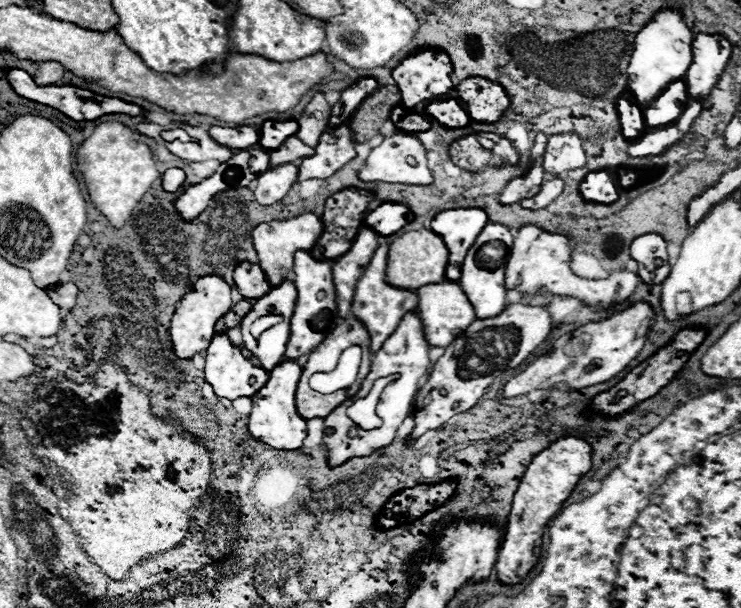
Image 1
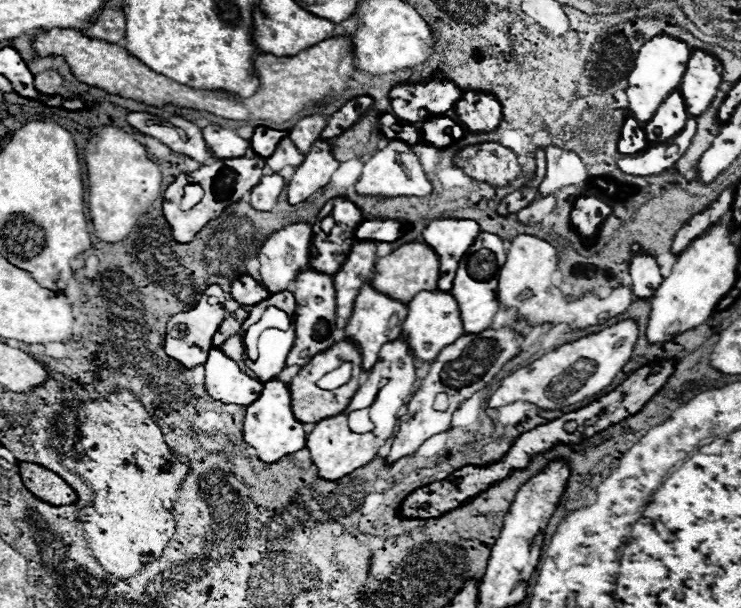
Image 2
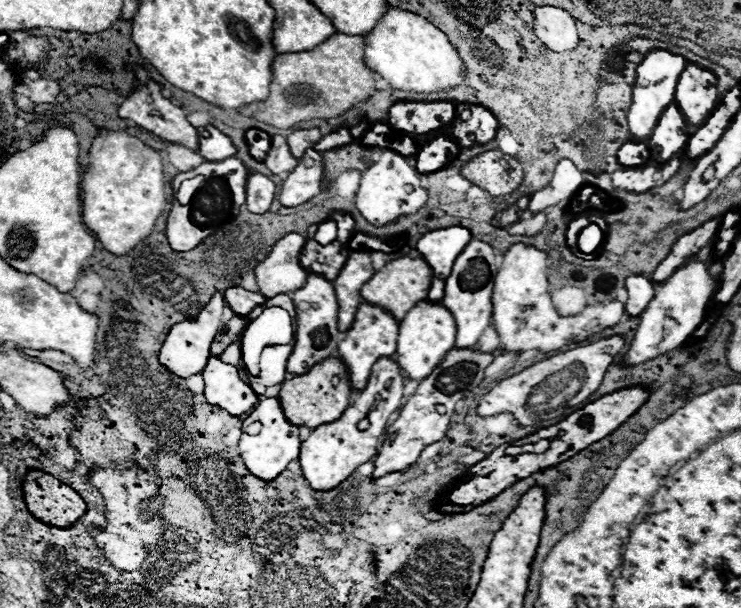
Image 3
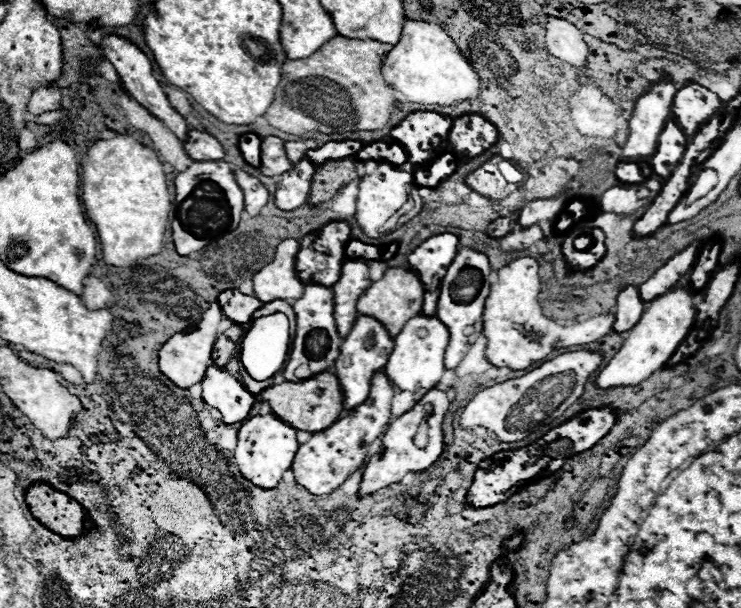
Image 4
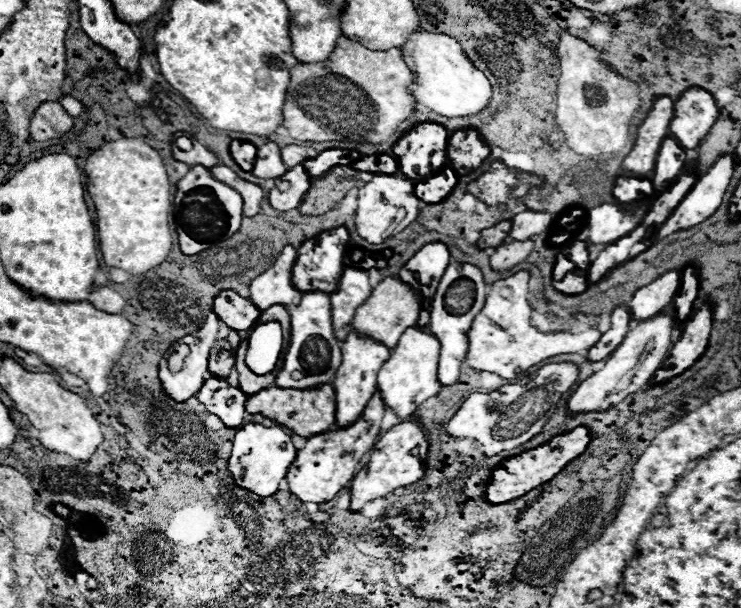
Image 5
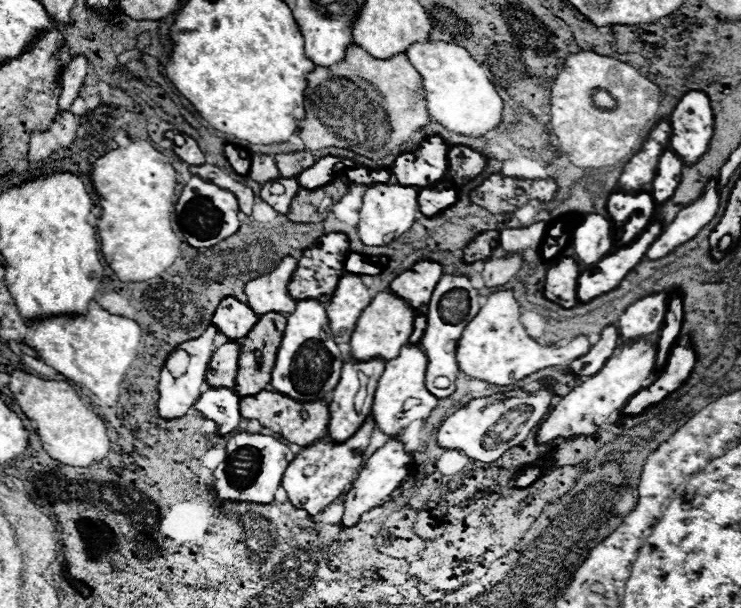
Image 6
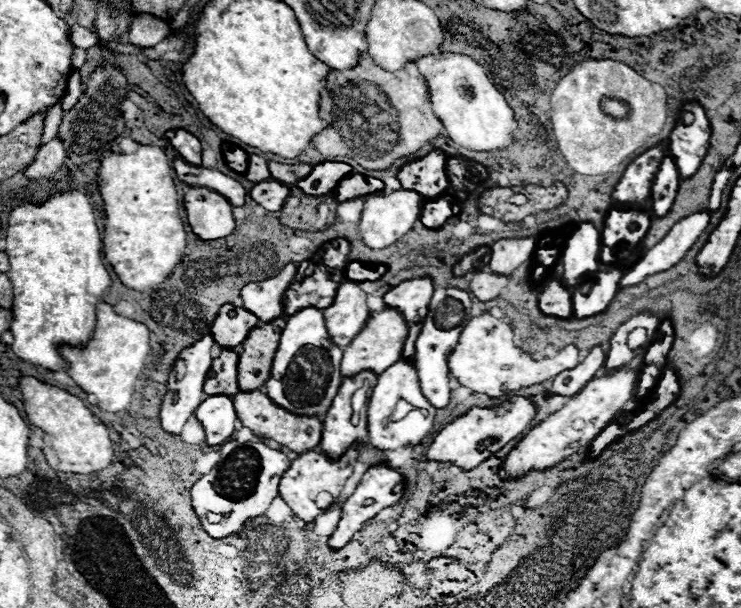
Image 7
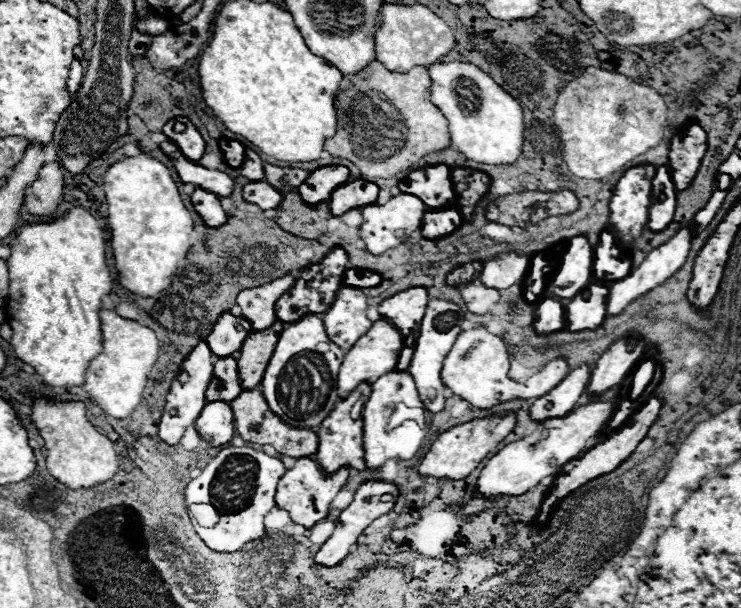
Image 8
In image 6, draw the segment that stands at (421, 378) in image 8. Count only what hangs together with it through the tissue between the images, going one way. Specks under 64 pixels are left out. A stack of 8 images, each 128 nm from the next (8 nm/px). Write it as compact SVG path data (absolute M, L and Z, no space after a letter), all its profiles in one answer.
M444 274L430 298L428 304L428 326L424 330L424 336L420 338L420 346L428 356L428 368L426 368L426 388L428 392L432 392L436 398L448 398L454 392L454 386L446 388L446 390L438 390L434 386L434 380L438 376L448 378L450 382L456 380L458 374L458 364L456 364L456 344L460 340L462 330L466 328L466 324L478 314L480 310L480 296L478 290L472 288L470 280L466 276L450 276Z

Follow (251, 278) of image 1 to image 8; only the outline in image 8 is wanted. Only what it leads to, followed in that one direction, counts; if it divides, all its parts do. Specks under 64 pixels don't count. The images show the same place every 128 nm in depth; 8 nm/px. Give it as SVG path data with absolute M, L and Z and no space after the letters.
M224 312L216 322L216 328L210 332L206 344L216 356L226 358L242 348L248 332L252 332L252 324L246 318Z

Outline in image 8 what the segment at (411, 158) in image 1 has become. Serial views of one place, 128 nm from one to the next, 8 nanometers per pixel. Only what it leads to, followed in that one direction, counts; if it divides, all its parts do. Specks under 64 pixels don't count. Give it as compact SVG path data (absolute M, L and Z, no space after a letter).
M398 194L394 196L388 204L378 206L378 204L370 204L362 208L362 226L360 226L360 238L366 244L366 250L374 256L384 254L386 250L396 248L398 244L404 242L404 238L408 238L414 230L418 230L422 226L422 218L426 214L426 204L420 202L416 196L408 196L408 194Z

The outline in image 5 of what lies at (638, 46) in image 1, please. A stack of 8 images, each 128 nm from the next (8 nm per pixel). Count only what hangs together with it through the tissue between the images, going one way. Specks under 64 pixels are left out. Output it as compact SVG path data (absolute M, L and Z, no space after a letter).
M662 96L654 102L648 118L638 126L638 136L632 152L622 162L622 172L630 176L644 176L654 170L658 148L668 136L668 126L672 122L674 102Z

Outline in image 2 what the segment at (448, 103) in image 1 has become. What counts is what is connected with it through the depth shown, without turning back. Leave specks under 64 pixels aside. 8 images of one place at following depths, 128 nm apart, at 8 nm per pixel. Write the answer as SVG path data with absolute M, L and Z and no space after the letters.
M434 116L422 124L422 142L428 142L436 148L446 148L450 142L458 142L464 136L460 124L456 124L448 116Z

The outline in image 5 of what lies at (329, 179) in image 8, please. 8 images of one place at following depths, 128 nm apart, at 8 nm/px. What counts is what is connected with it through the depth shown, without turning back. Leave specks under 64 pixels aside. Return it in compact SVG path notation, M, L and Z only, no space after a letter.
M332 148L332 150L320 152L320 154L318 154L316 158L312 158L312 160L306 160L306 162L304 162L304 168L306 168L306 172L308 172L310 178L318 178L318 176L322 176L324 172L328 172L328 170L334 168L334 166L350 166L350 164L354 164L354 162L360 160L360 158L362 158L362 156L360 156L356 150L346 152L346 150Z

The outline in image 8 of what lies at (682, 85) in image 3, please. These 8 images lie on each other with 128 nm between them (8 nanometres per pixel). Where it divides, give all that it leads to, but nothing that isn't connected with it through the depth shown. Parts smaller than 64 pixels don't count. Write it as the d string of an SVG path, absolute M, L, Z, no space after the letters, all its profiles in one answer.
M696 122L686 126L672 138L668 166L676 190L684 190L692 184L706 148L706 132Z

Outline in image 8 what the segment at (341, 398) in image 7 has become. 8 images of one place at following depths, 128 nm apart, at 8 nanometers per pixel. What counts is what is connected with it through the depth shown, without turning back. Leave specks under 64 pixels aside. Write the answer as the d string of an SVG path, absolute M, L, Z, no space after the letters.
M360 384L356 390L350 392L348 398L340 400L336 404L336 408L330 412L330 416L324 420L324 424L318 430L318 452L314 454L316 464L326 472L326 474L334 474L340 468L356 468L356 470L364 470L364 446L362 446L362 418L352 418L350 410L352 406L362 398L362 396L370 396L370 386L368 384Z

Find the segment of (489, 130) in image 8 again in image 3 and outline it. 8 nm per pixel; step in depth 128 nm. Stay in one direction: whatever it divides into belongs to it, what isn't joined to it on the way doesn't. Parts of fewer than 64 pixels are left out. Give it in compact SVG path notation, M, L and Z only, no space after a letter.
M390 6L372 34L364 34L364 40L368 40L364 56L366 64L372 66L372 70L378 72L394 90L430 94L436 90L456 88L464 82L466 68L458 50L442 30L418 14Z

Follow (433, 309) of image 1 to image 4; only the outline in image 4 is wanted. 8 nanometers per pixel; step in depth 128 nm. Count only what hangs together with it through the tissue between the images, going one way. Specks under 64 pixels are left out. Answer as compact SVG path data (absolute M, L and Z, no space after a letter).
M414 316L410 318L402 332L394 338L394 350L390 360L384 366L388 380L398 390L408 390L414 394L414 402L418 402L424 392L430 392L444 374L444 352L448 346L448 328L436 316Z

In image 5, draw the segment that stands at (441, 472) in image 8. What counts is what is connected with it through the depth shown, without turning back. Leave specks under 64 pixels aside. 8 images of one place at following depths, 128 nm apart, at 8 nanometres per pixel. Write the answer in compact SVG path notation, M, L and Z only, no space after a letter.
M570 362L546 364L536 374L526 376L518 384L502 386L490 394L472 394L450 418L450 422L446 424L446 432L452 438L478 440L484 456L496 456L502 450L512 450L528 442L542 430L548 416L554 412L556 404L576 384L576 376L578 376L576 364Z

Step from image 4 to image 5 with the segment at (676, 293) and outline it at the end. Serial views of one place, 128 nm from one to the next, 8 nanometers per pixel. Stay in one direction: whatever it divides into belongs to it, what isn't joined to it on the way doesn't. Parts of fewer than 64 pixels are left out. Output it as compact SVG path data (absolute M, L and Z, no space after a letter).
M660 312L652 320L632 322L622 344L610 354L604 368L598 370L594 376L582 380L578 384L578 388L570 394L568 404L566 404L568 412L572 412L572 414L604 412L604 410L610 410L614 404L622 402L628 394L634 394L642 386L646 386L652 380L654 372L660 368L660 364L672 344L674 328L676 328L676 320L674 320L674 316L670 316L666 312Z

